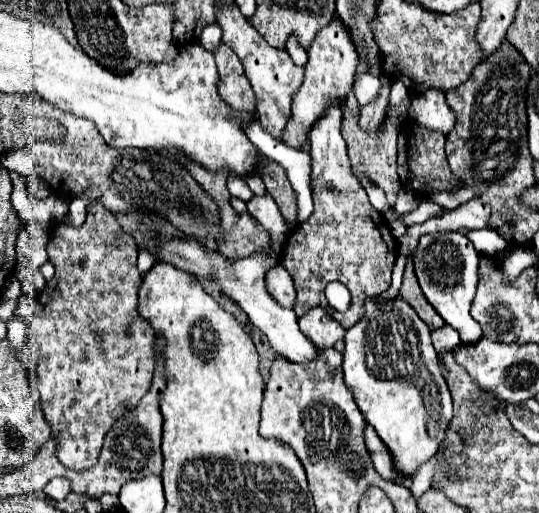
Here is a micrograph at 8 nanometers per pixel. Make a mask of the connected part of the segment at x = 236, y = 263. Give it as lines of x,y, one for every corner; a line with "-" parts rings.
188,238
154,240
154,244
150,244
144,250
148,250
156,258
156,262
168,262
168,264
176,266
178,270
184,270
184,272
190,272
202,280
214,282
224,296
228,296
238,308
242,308
248,314
252,326
262,330
268,336
272,350
276,354
288,358
290,362
310,362
320,352
300,332
294,310
282,308
266,290
266,272
278,264
278,254
274,252
272,242
268,242
268,246
256,250
248,258
240,258
240,260
230,260
230,258
222,256
218,250
210,252
204,246
200,246
196,240
188,240

